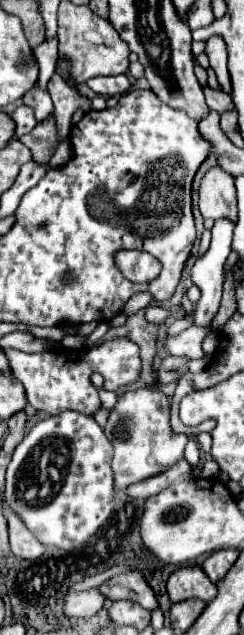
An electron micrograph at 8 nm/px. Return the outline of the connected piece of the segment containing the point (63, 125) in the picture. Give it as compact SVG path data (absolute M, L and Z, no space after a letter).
M58 74L48 82L48 94L54 102L54 120L58 126L58 142L66 142L72 128L72 114L76 110L90 110L90 98L72 90Z

